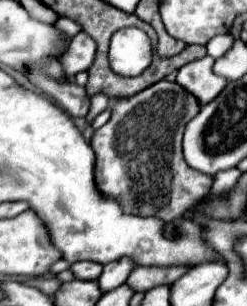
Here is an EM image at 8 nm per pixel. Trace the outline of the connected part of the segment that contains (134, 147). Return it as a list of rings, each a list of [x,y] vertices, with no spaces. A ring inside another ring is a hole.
[[[161,79],[159,83],[131,95],[117,99],[111,107],[111,119],[93,133],[91,147],[97,155],[95,165],[95,179],[99,189],[105,195],[113,195],[125,213],[137,213],[137,215],[157,215],[165,221],[175,221],[185,215],[187,209],[191,209],[195,203],[199,203],[205,195],[209,195],[213,185],[213,175],[205,175],[201,171],[191,169],[181,151],[181,139],[185,125],[199,113],[201,103],[197,97],[193,97],[189,91],[179,87],[179,83],[171,83],[167,79]]]

